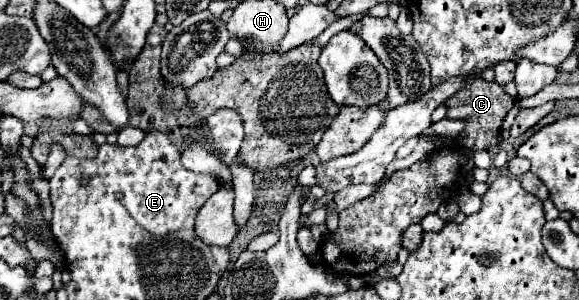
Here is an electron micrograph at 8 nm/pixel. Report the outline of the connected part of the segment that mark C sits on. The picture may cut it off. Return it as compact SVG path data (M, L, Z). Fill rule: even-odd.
M475 79L471 81L467 87L463 87L459 93L455 93L455 97L447 99L445 101L449 111L447 111L447 117L451 119L465 119L467 121L467 127L465 131L457 137L459 143L471 151L477 151L477 149L489 149L495 145L495 137L499 135L499 129L501 129L501 123L505 119L505 115L509 113L509 109L515 105L515 99L509 97L501 85L497 83L489 83L485 79Z

